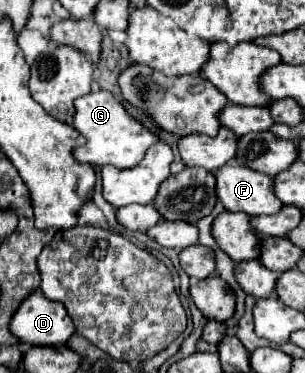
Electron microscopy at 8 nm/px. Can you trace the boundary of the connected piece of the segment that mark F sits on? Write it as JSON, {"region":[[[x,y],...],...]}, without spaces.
{"region":[[[225,164],[215,172],[215,192],[229,212],[245,212],[249,216],[275,214],[283,206],[271,194],[271,176],[255,172],[247,166]]]}

